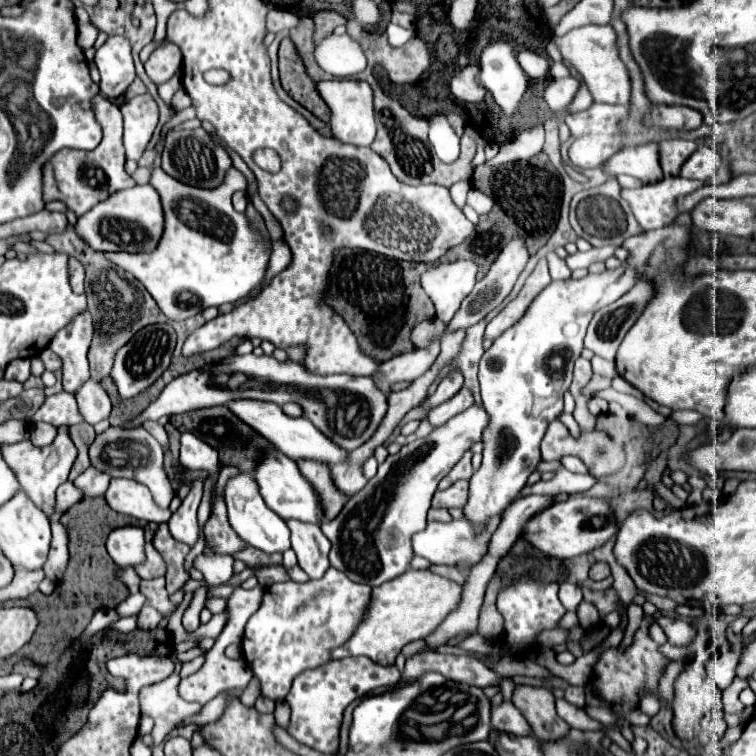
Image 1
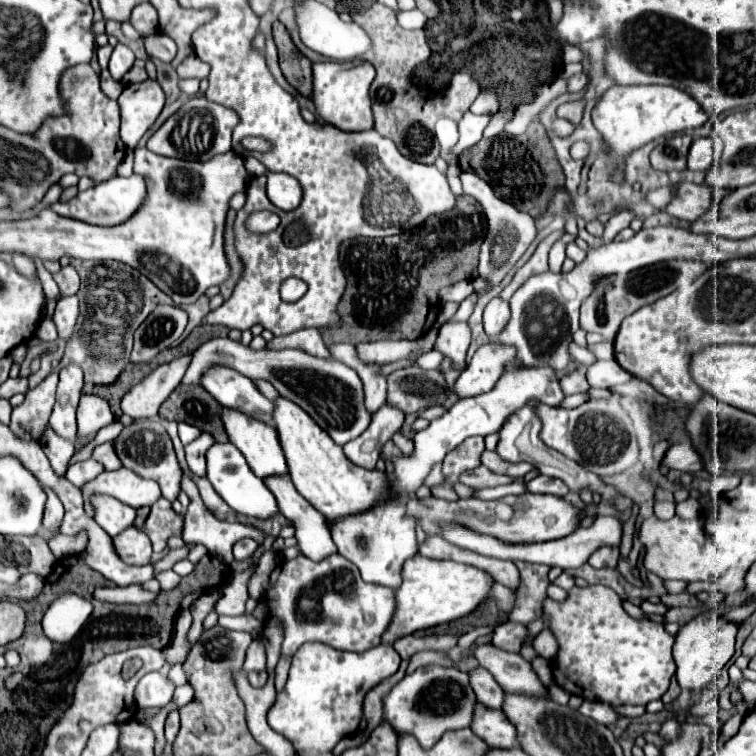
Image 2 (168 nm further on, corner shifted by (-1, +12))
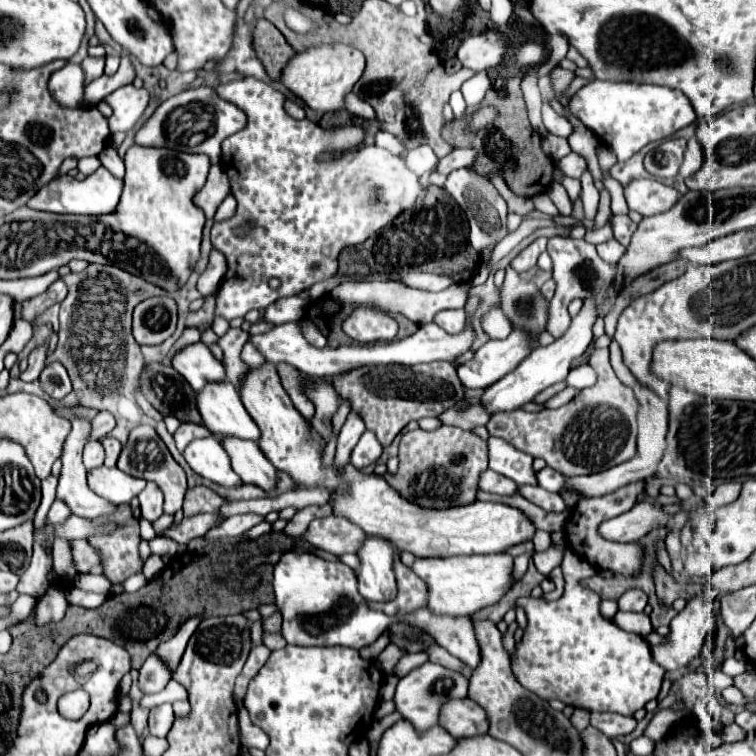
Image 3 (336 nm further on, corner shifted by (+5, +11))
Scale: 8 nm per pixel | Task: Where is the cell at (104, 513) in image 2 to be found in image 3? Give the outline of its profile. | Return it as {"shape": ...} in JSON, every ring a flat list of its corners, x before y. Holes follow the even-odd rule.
{"shape":[[74,419,72,421,72,431,66,439,66,445,64,445,64,453,62,453,62,475,60,475,60,481,58,481,58,489,56,489,56,497,60,501,66,501,66,505,70,507,70,511,78,517,84,517,84,519,94,519,94,517,100,517,100,515,110,515,114,513,116,505,108,503,106,499,98,497,94,491,90,491,88,483,86,483,86,469,82,465,82,447,86,443,86,437,90,435,90,421,82,421,82,419]]}

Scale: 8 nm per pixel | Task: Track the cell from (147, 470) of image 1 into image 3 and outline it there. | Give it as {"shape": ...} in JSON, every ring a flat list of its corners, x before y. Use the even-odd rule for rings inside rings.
{"shape":[[140,425,140,427,136,427,136,429,130,431,128,443,124,445,124,449,120,453,120,459,118,459,118,469,124,471,124,473,128,473,128,475,140,477,140,479,152,479,152,481,156,481,158,487,164,493,164,513,176,515,176,511,182,509,182,499,184,499,184,491,186,491,184,469,172,459,172,455,166,449,164,441,156,435,156,431,152,427]]}

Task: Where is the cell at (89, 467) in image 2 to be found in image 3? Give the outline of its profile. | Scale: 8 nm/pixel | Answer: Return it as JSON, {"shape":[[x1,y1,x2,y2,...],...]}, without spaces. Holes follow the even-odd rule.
{"shape":[[100,441,86,443,86,449,84,449,84,465,86,465,86,469,100,467,102,463,104,463,104,449,102,449,102,443,100,443]]}

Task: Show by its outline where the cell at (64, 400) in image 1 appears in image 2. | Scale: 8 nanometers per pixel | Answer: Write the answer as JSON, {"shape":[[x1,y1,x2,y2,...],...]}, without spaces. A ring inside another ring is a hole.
{"shape":[[52,372,42,384,26,392,26,400,12,410,12,432,26,440,40,440,56,400,58,374]]}

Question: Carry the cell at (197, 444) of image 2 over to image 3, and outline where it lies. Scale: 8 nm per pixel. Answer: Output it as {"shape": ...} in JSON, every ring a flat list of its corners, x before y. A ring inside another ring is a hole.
{"shape":[[180,423,180,427,176,429,174,433,174,441,176,441,176,447,178,451,184,451,184,447,192,441,192,439,198,439,198,437,208,437,212,435,204,425,194,425,194,423]]}

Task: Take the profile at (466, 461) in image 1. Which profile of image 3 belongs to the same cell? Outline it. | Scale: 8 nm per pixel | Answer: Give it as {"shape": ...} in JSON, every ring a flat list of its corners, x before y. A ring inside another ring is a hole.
{"shape":[[442,425,436,431,406,431,398,445,398,471,382,477,402,497,428,509,448,509,476,501,478,477,488,469,488,445,480,437,462,431,460,427]]}

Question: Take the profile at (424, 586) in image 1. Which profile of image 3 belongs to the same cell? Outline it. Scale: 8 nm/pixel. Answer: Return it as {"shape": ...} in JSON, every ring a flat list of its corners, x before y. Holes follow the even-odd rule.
{"shape":[[508,553,458,555,442,559,416,559,412,571,428,583,428,609,446,615,470,617,476,611,496,605,516,583,514,559]]}

